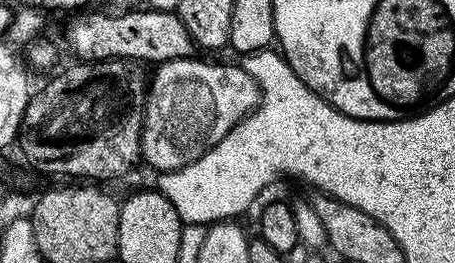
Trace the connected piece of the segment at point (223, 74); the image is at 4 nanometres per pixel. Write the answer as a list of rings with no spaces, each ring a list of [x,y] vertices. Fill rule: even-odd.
[[[185,57],[175,61],[163,61],[161,65],[153,70],[152,76],[148,81],[146,91],[146,110],[142,120],[142,156],[143,162],[154,168],[158,173],[171,173],[173,169],[184,167],[200,155],[204,155],[232,127],[236,127],[248,114],[254,112],[260,100],[260,90],[258,85],[244,71],[241,64],[234,65],[209,65],[206,61],[198,61],[194,57]]]

